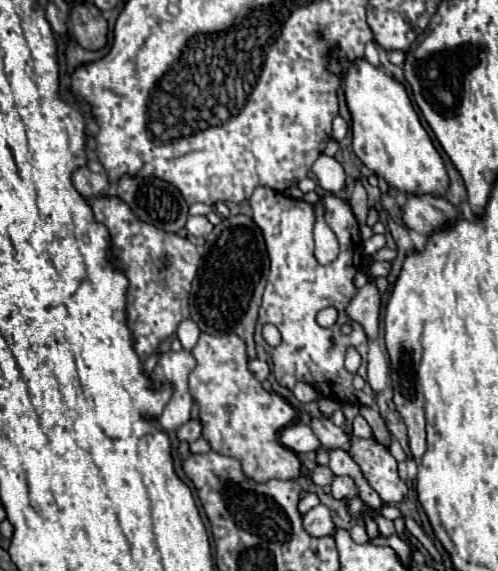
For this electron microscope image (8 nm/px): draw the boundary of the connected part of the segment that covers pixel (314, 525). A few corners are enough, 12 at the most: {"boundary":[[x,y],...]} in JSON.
{"boundary":[[318,505],[304,515],[304,529],[314,537],[336,531],[330,509]]}

